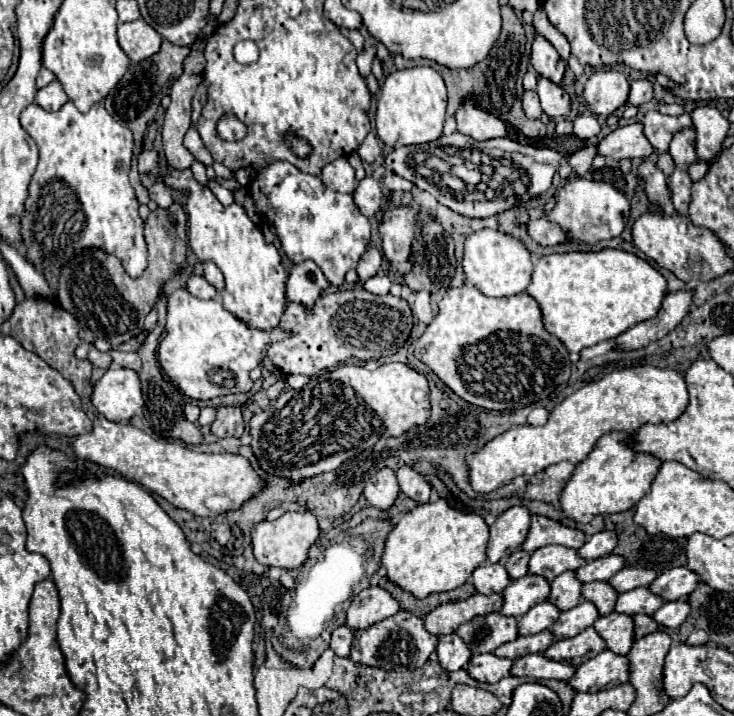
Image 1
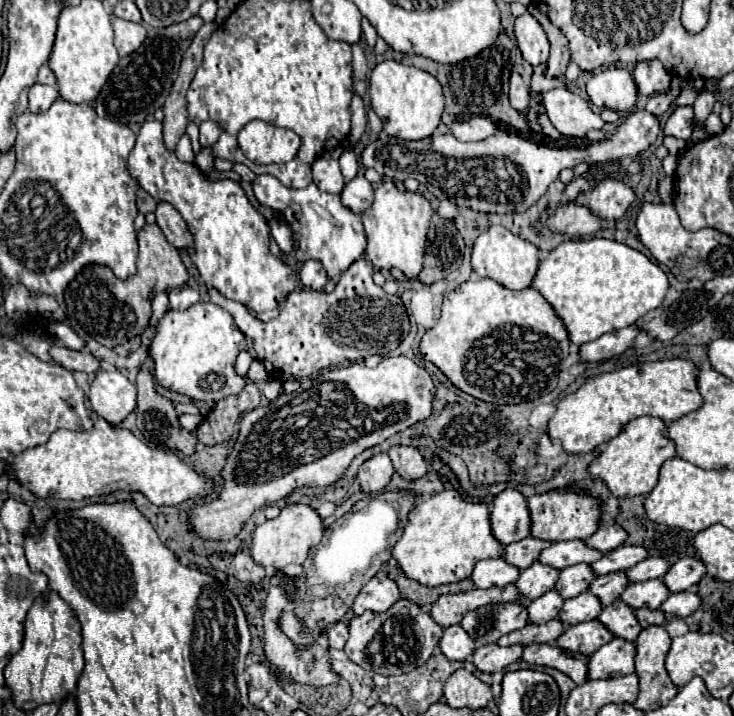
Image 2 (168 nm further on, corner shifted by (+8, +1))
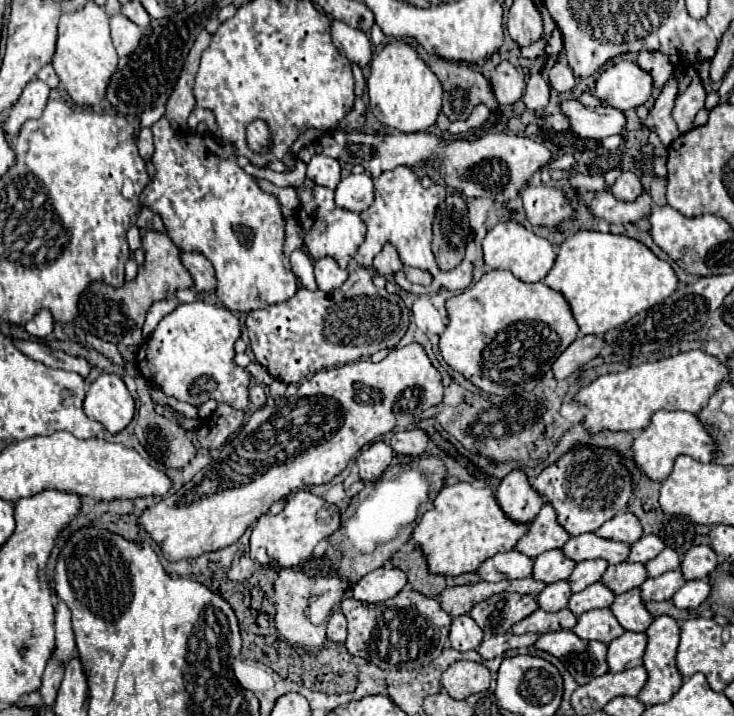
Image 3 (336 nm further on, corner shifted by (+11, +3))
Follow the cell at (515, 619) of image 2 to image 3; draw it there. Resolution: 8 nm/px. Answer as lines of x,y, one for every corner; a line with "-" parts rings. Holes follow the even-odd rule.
499,593
477,603
469,617
483,629
485,639
491,635
505,635
515,623
525,619
537,609
537,601
531,595

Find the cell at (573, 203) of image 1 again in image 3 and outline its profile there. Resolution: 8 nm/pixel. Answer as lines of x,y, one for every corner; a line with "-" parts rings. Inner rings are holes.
621,173
617,181
609,187
609,191
615,195
615,199
627,203
627,201
635,201
643,193
643,187
635,173

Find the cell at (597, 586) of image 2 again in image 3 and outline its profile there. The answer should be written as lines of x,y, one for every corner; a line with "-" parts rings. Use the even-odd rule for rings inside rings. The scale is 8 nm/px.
619,563
619,571
615,565
609,565
601,577
601,583
609,587
615,595
621,595
629,589
639,587
647,579
643,563

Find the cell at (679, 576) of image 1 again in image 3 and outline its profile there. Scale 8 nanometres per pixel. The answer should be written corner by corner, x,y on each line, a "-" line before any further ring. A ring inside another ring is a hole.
695,545
685,553
681,561
681,573
685,581
703,579
715,569
715,565
717,565
717,555
713,553
713,549
707,545

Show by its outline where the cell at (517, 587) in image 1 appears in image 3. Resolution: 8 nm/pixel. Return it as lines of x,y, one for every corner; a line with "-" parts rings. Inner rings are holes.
559,549
545,551
533,559
533,579
545,585
563,581
571,575
573,567
575,567
575,561
569,561

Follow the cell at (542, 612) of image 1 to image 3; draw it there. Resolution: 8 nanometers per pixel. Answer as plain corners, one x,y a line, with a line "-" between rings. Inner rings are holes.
557,581
553,585
547,585
539,595
537,595
537,603
543,611
547,613
557,613
561,609
567,607
571,597
571,589
567,581

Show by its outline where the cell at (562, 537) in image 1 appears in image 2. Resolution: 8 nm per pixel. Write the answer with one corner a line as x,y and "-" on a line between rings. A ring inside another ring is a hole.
572,485
562,489
552,489
540,495
528,497
528,507
532,515
532,537
548,541
568,541
568,539
588,539
600,527
600,499
592,497
584,489
574,489

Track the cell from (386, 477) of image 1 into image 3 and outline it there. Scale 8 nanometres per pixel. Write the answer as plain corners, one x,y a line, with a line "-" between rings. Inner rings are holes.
375,441
357,459
361,479
363,481
377,481
381,477
381,473
389,467
391,459
393,459
393,449
385,441

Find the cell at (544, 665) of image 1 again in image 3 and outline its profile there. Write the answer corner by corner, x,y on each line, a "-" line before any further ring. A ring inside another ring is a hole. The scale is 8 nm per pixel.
571,631
539,635
535,649
557,657
579,685
585,685
607,671
607,645
599,641
583,641

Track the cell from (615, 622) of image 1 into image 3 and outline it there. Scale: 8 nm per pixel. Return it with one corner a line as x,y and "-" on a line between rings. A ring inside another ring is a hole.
631,589
623,595
617,595
611,605
611,611
623,629
635,633
643,633
653,621
653,617
649,615
641,601
639,589

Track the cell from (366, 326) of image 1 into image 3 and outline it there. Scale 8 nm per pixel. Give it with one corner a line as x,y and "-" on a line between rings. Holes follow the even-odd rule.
367,267
353,269
347,281
329,293
309,293
305,301
305,291
305,287
299,287
289,301
251,311
245,319
255,359
283,383
299,383
319,369
339,367
375,351
393,349
407,331
409,313
405,303
401,301
399,307
399,295
377,289

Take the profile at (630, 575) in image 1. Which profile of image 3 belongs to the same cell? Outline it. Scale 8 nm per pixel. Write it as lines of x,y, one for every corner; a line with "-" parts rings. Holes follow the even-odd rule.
663,549
655,559
647,561
645,567
647,567
647,575
649,577
659,577
661,573
679,569
679,563
681,563
679,555
673,549

